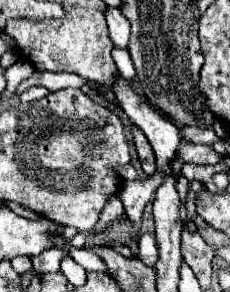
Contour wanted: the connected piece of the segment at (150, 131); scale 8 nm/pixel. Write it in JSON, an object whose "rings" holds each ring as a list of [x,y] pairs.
{"rings":[[[117,74],[117,80],[113,82],[113,92],[121,102],[123,112],[129,116],[129,120],[143,130],[147,140],[151,142],[155,156],[157,156],[157,166],[163,168],[169,174],[169,162],[175,156],[175,150],[181,142],[179,128],[165,120],[149,102],[145,102],[133,88],[133,80],[125,80],[121,74]]]}

